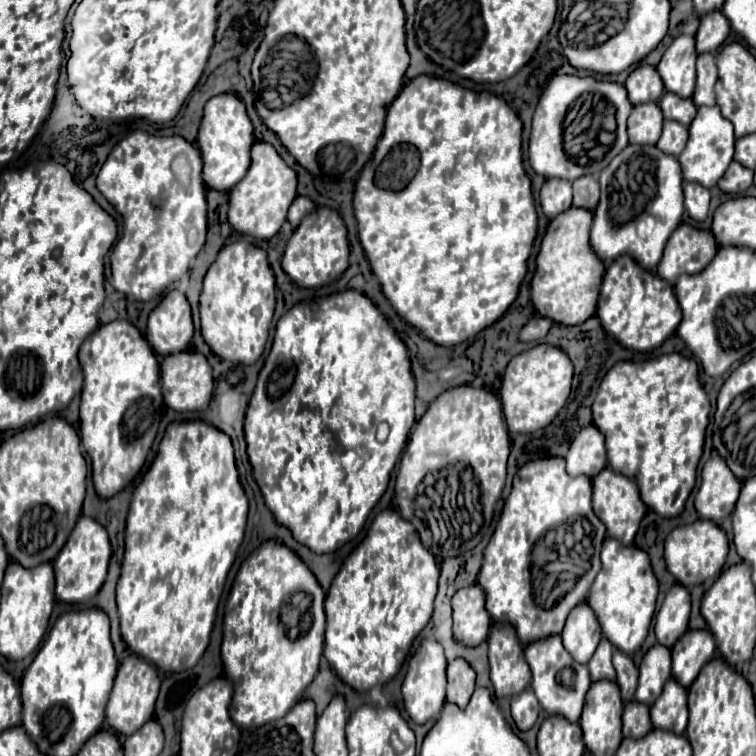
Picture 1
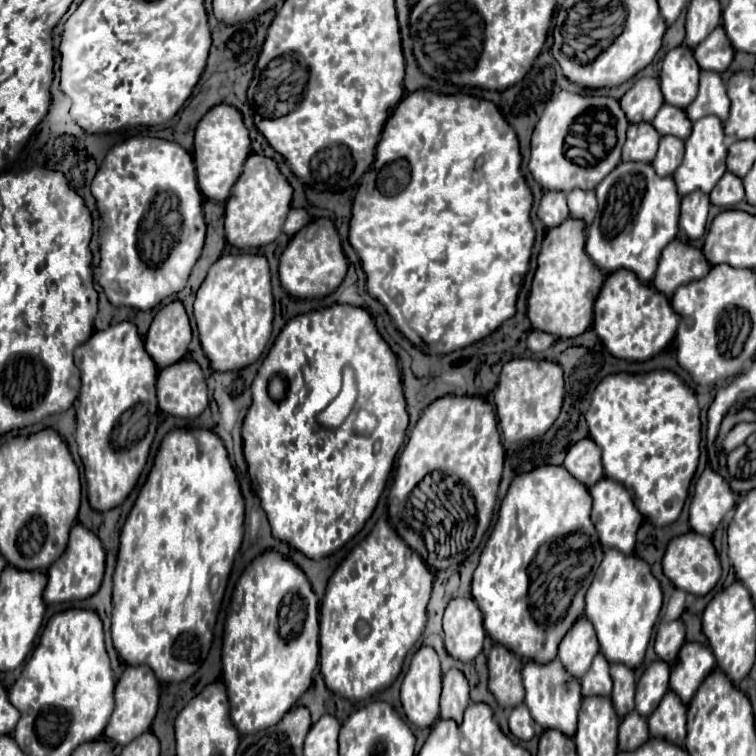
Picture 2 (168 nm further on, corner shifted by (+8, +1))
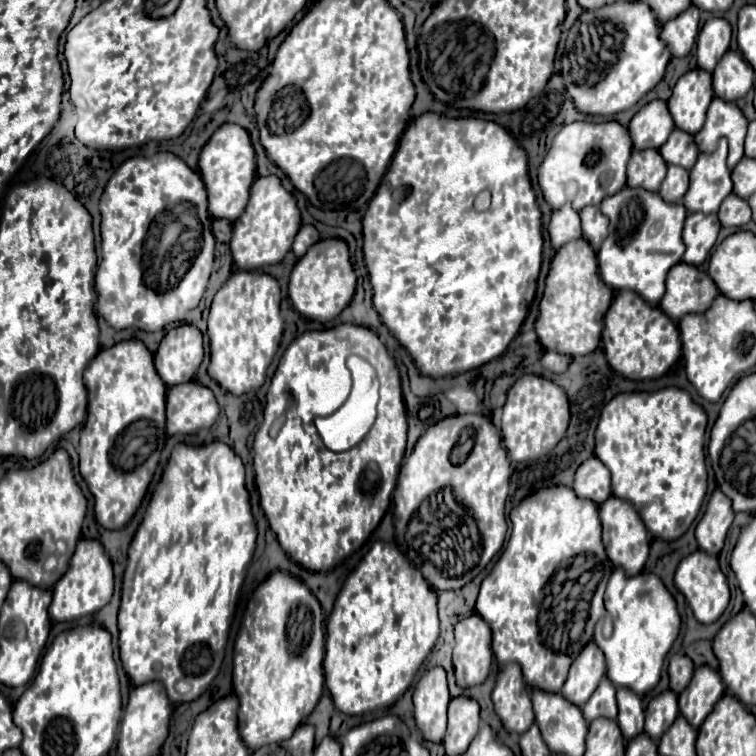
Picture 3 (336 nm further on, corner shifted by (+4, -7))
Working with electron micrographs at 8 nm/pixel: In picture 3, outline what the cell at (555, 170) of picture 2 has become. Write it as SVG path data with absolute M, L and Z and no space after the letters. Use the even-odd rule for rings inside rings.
M573 122L563 126L555 136L551 150L547 152L539 168L539 186L545 200L553 210L563 208L565 204L573 206L577 212L585 206L599 206L607 196L617 194L625 186L627 162L631 158L633 144L625 126L617 122ZM589 152L601 152L599 164L587 166L583 160Z

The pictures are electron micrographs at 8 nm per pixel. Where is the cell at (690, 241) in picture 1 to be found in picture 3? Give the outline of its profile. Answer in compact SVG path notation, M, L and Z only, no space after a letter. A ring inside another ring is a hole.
M675 264L671 268L671 276L667 276L667 296L663 296L659 308L673 320L679 322L687 314L703 314L709 310L711 302L717 298L719 290L715 288L715 282L709 278L709 274L701 268L691 268L691 264Z

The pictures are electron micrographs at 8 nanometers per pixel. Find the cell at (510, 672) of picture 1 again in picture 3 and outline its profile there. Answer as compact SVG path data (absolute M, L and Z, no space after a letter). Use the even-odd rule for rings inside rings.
M507 664L507 668L501 668L493 690L493 704L507 732L523 734L535 722L531 688L527 688L517 664Z

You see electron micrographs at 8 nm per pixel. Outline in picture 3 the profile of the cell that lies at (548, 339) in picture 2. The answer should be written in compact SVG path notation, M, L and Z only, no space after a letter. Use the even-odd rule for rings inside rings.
M545 352L543 358L541 358L543 368L547 368L549 372L555 372L555 374L563 374L567 370L569 362L571 362L569 356L563 356L563 354L557 354L557 352Z

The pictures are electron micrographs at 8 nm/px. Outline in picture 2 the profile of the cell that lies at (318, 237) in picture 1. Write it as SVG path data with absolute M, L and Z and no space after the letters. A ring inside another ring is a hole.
M315 218L303 226L287 244L279 258L279 278L283 288L297 298L321 298L331 294L347 272L347 258L339 234L329 218Z

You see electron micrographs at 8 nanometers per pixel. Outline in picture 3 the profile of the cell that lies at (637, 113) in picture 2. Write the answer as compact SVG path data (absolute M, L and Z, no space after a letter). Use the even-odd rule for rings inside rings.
M653 100L633 116L627 130L635 150L659 150L667 142L673 128L675 124L667 110L667 104L663 100Z

